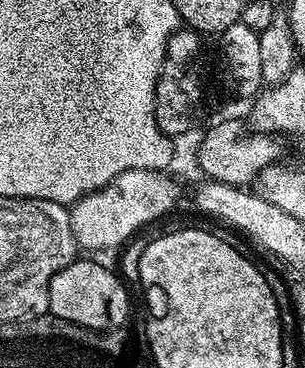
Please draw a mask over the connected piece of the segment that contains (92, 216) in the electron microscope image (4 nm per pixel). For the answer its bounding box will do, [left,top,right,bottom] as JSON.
[69,170,179,250]

